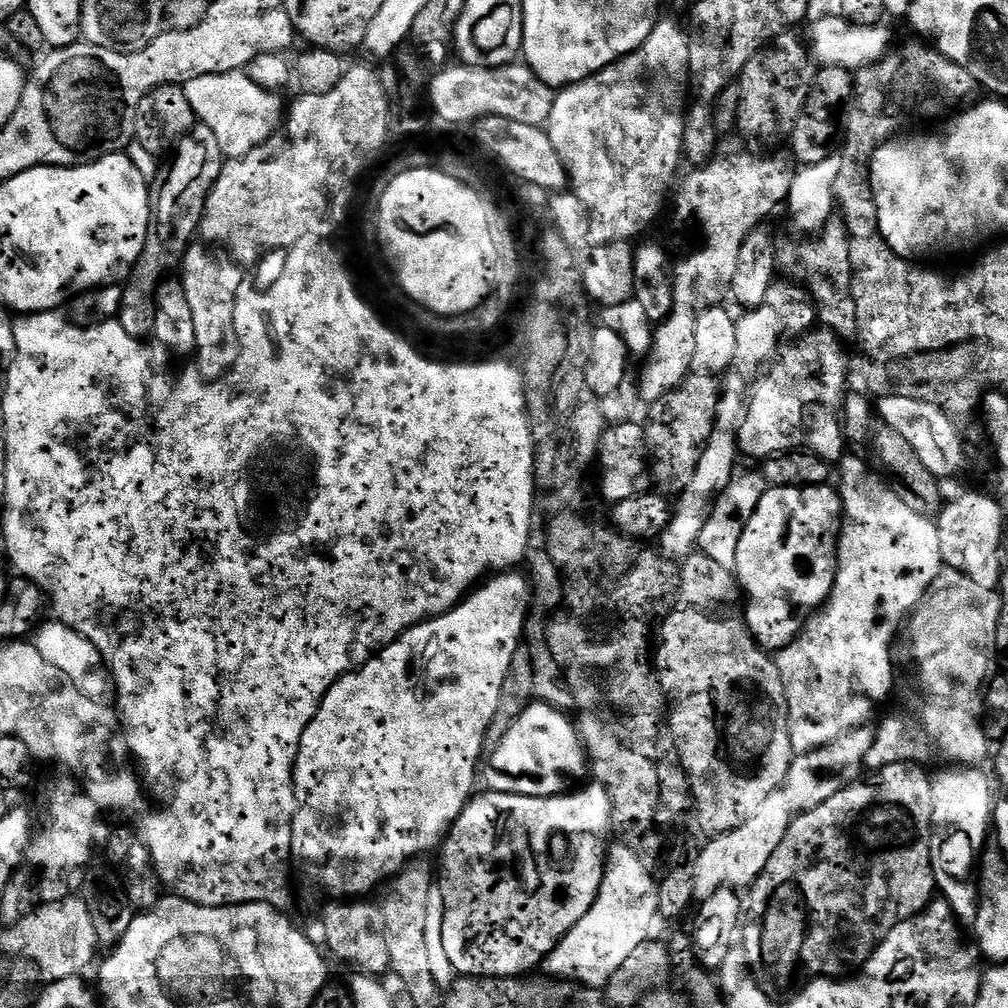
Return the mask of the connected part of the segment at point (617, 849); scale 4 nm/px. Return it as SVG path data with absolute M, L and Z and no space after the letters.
M613 843L606 852L606 863L604 866L604 877L598 898L594 906L580 919L563 938L558 942L558 946L544 961L542 968L549 977L559 978L564 982L575 982L590 988L603 989L608 983L608 979L630 958L633 950L638 950L644 940L649 939L652 928L652 919L657 919L657 908L659 898L657 896L657 881L652 881L653 873L644 867L644 863L634 854L634 850L627 848L625 844Z

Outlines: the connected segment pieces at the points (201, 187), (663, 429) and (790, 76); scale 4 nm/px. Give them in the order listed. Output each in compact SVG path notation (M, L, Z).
M199 122L176 145L175 156L176 161L169 166L168 173L165 171L157 176L151 189L152 222L148 225L142 254L127 273L128 284L126 283L122 294L118 323L135 340L144 340L153 335L156 291L165 278L171 277L183 265L184 255L188 253L188 247L197 239L200 231L200 219L208 201L208 192L214 182L218 182L218 174L226 163L224 151L222 146L218 146L214 130Z
M706 372L690 374L670 394L661 400L656 400L647 409L646 421L647 447L650 453L651 479L658 485L659 491L664 494L679 494L686 486L690 486L690 478L694 478L694 470L698 470L698 462L702 458L702 450L714 430L716 411L720 405L722 384L715 375Z
M795 31L783 32L770 44L765 44L739 74L738 83L740 86L740 118L738 121L738 132L741 137L749 141L757 140L760 144L780 144L789 139L792 135L792 128L802 114L802 106L812 89L812 78L814 75L814 61L809 49L796 37Z

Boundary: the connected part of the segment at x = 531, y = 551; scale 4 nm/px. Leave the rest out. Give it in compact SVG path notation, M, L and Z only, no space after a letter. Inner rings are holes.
M547 531L540 534L540 540L528 540L525 563L528 570L530 583L530 605L527 619L524 621L524 648L531 662L531 670L534 672L532 691L533 699L539 703L549 705L552 709L565 714L573 713L576 709L574 694L571 694L569 684L565 682L564 672L553 657L547 642L547 623L550 617L563 605L564 584L556 563L550 557L547 549ZM532 544L540 544L540 548L532 548ZM554 611L554 612L553 612Z

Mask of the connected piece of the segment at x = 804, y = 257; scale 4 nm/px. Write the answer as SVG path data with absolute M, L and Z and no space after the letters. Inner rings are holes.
M829 222L818 238L788 240L779 245L778 264L789 272L793 281L799 282L807 295L818 305L818 320L821 325L844 334L856 322L856 303L852 297L852 267L850 266L850 246L848 231L843 223Z

